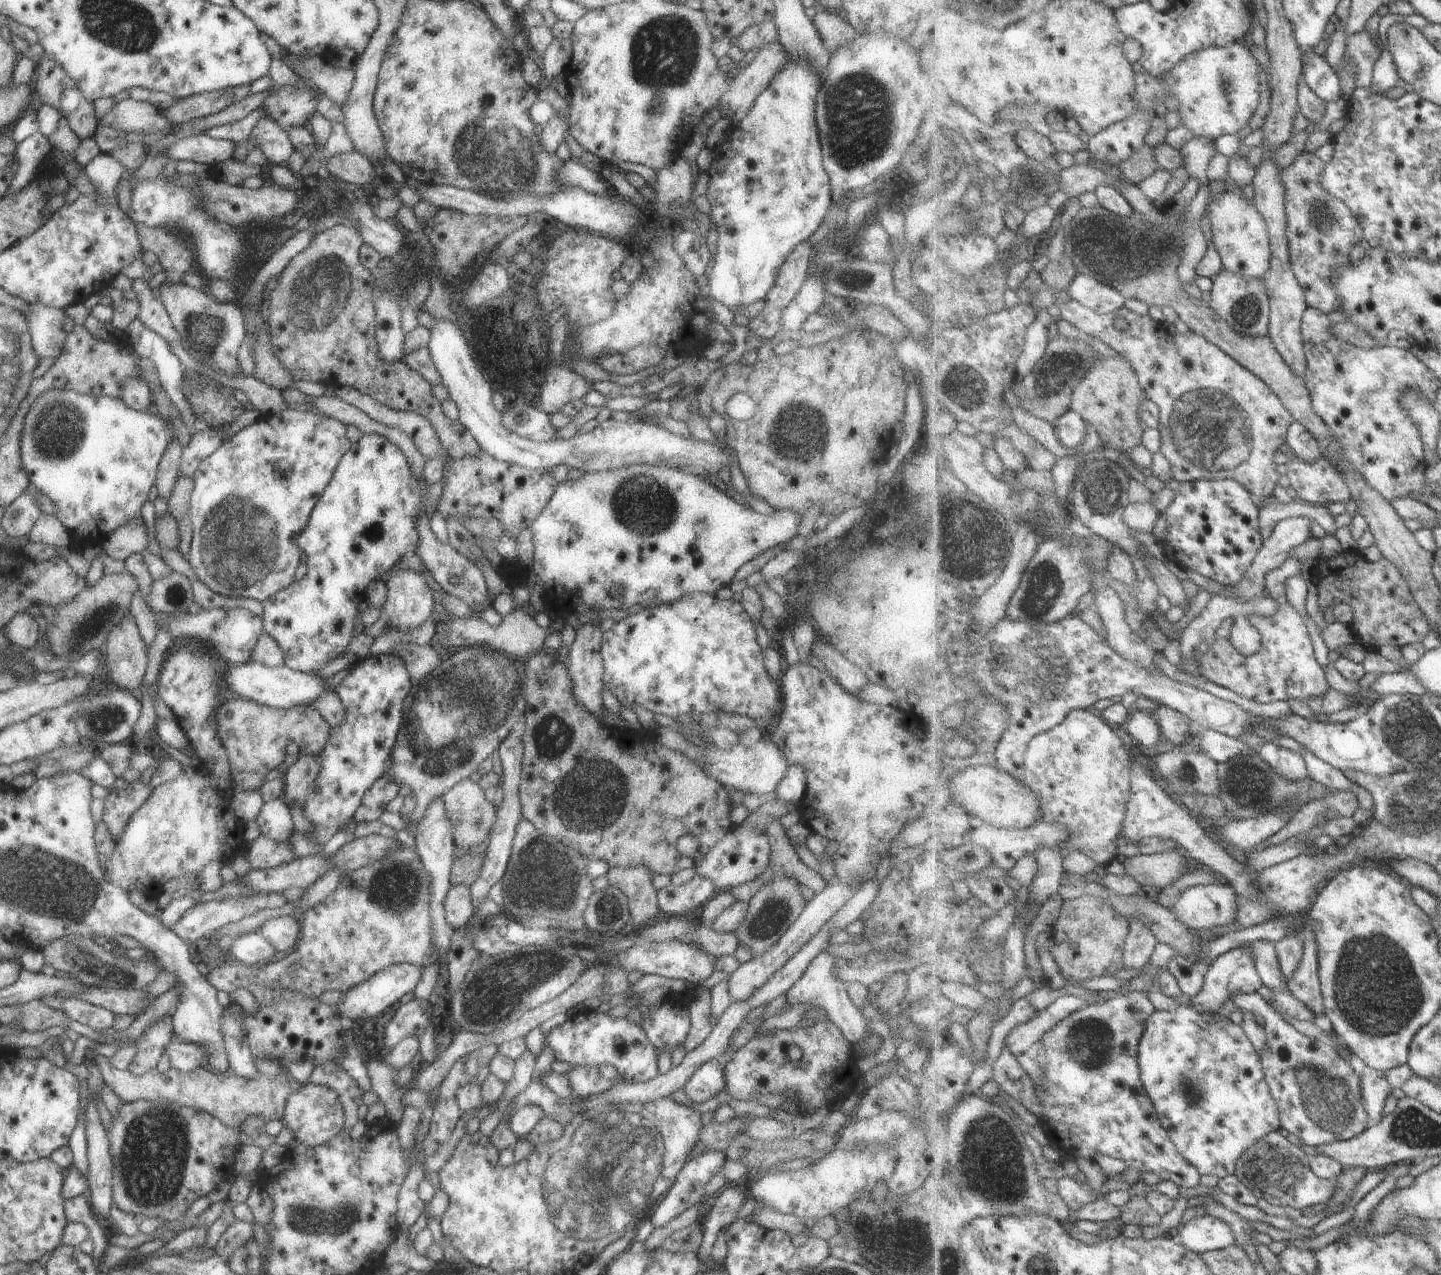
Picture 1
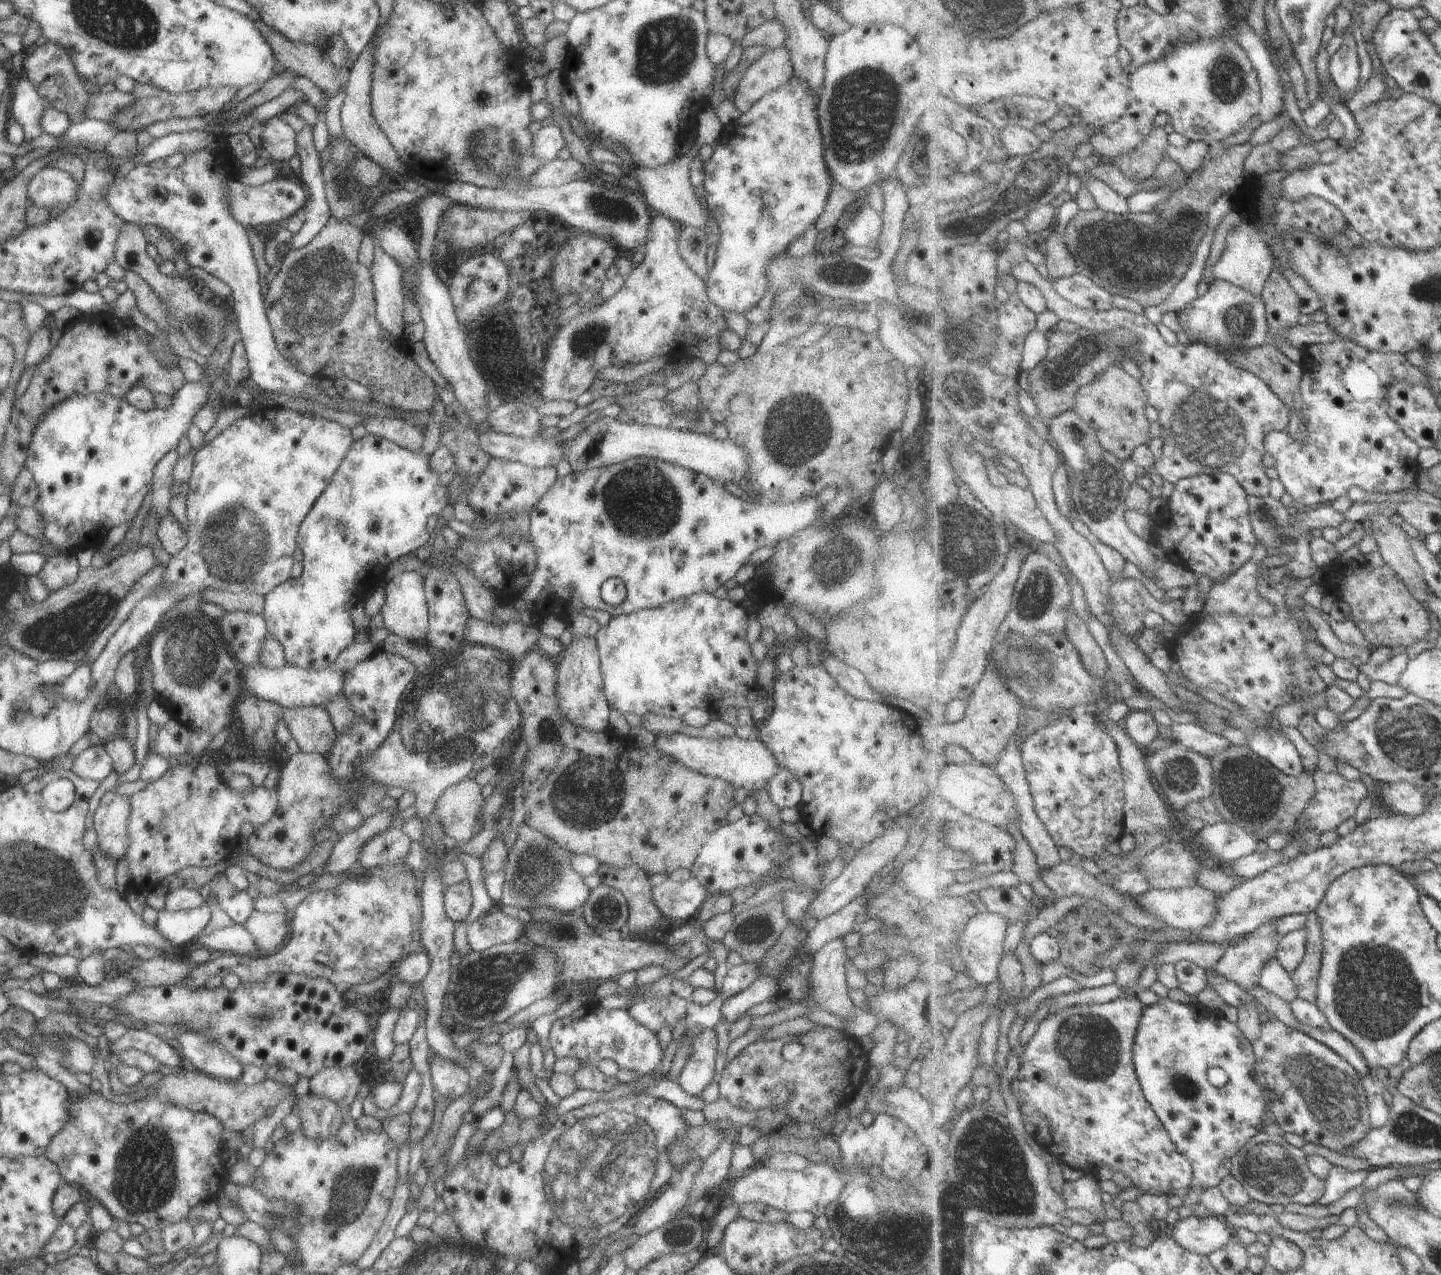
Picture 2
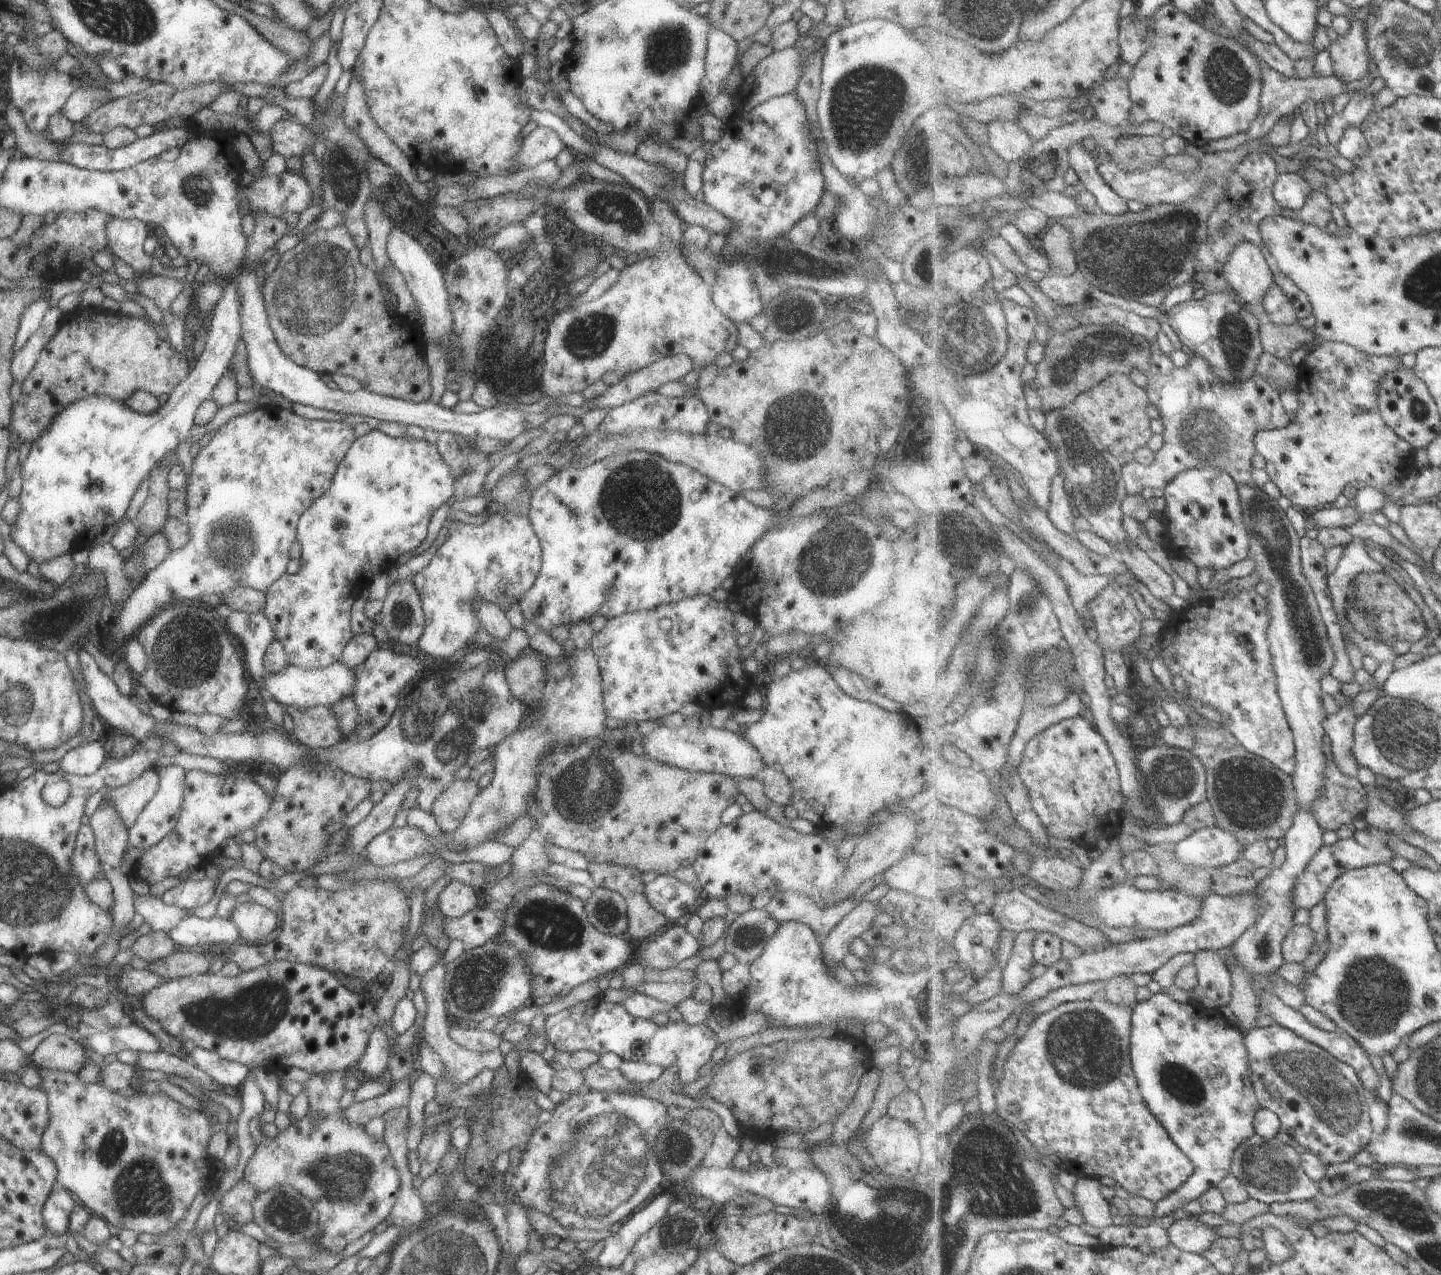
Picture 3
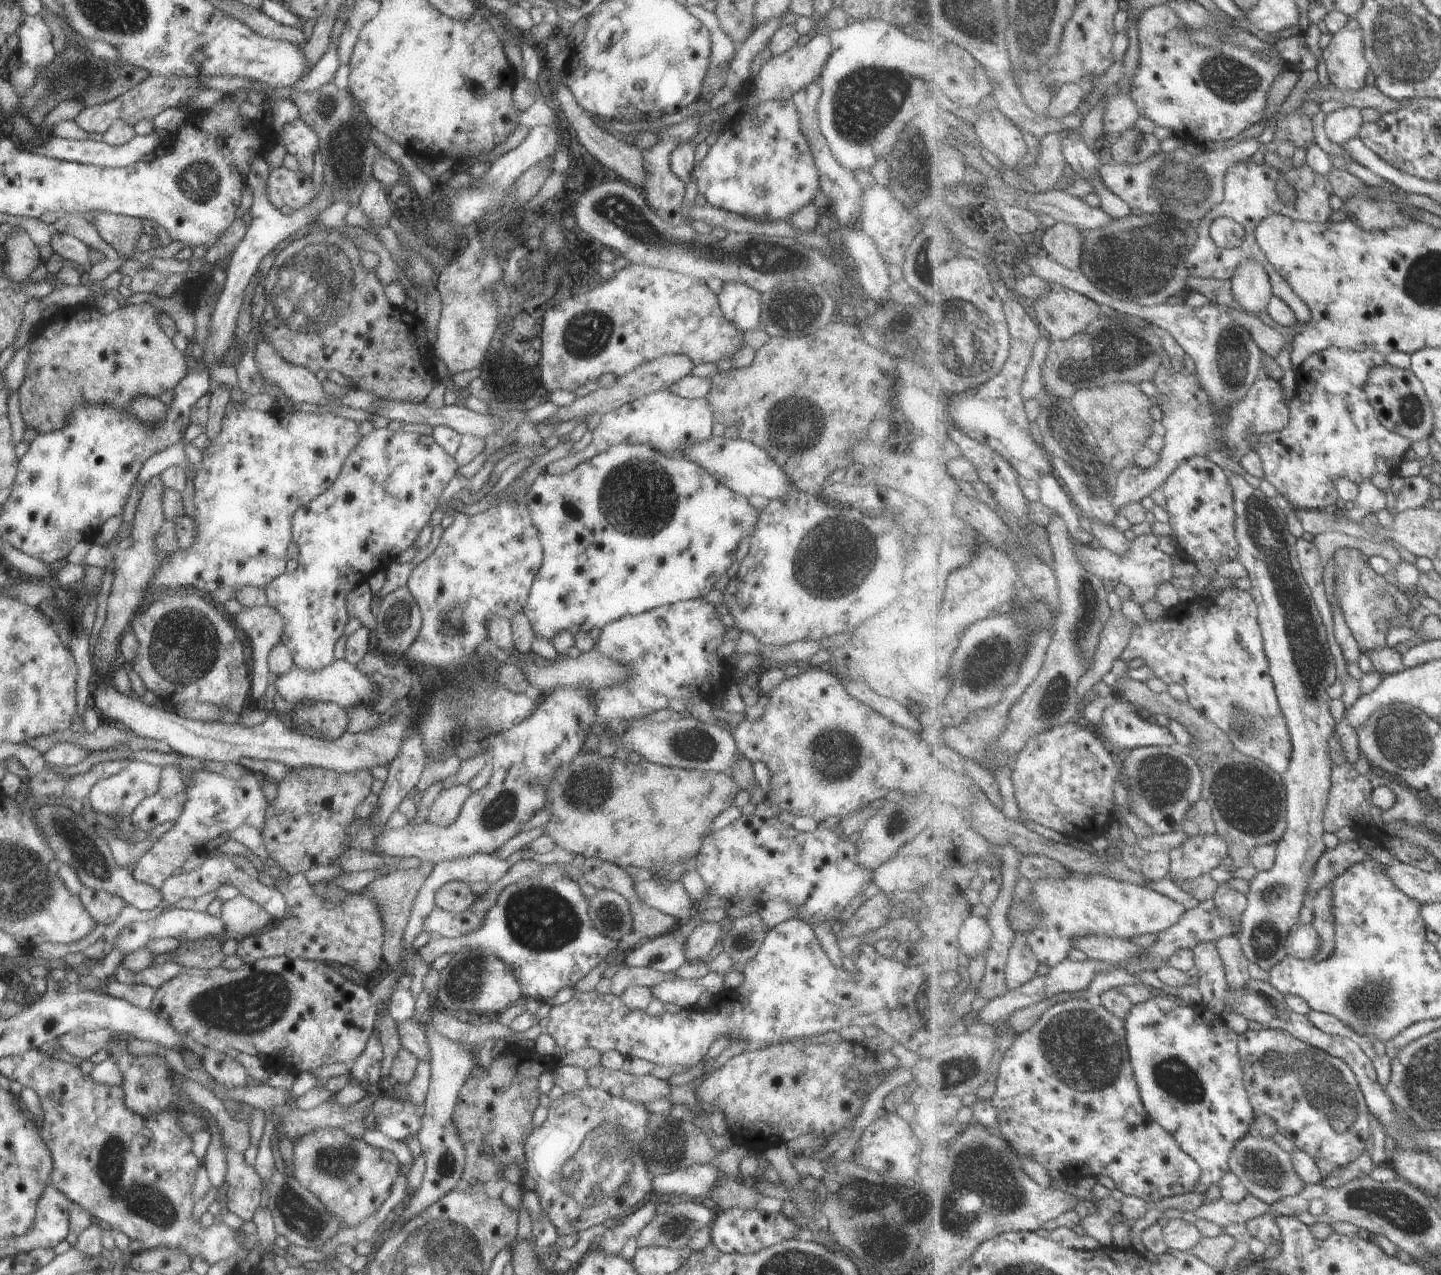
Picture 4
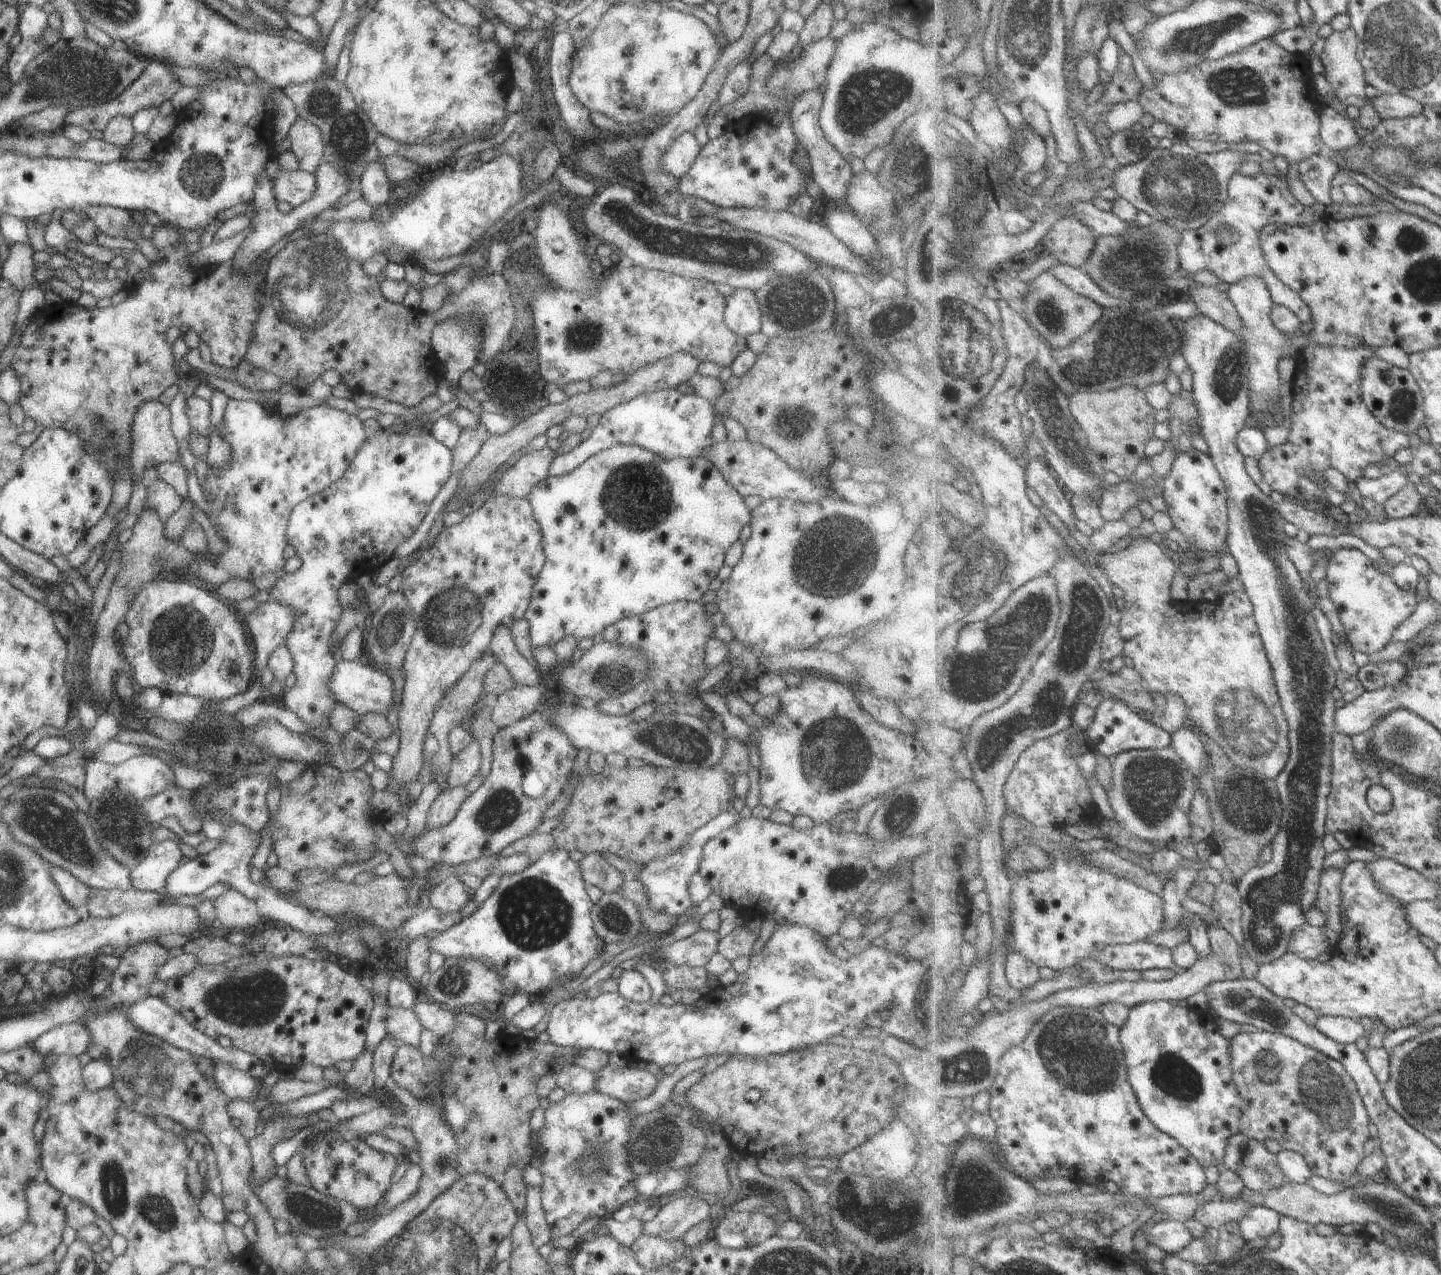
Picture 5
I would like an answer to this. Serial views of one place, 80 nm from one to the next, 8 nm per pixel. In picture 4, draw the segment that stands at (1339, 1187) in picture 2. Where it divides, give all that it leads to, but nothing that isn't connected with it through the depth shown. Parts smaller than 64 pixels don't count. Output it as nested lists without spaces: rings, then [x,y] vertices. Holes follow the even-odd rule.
[[[1246,1030],[1239,1034],[1238,1043],[1244,1064],[1245,1084],[1255,1115],[1265,1113],[1273,1116],[1281,1135],[1316,1160],[1324,1176],[1322,1185],[1326,1189],[1336,1189],[1351,1181],[1364,1179],[1375,1170],[1374,1162],[1369,1159],[1369,1154],[1365,1151],[1367,1140],[1372,1135],[1370,1119],[1373,1114],[1358,1083],[1358,1078],[1344,1060],[1316,1046],[1304,1043],[1296,1036],[1282,1030]]]

